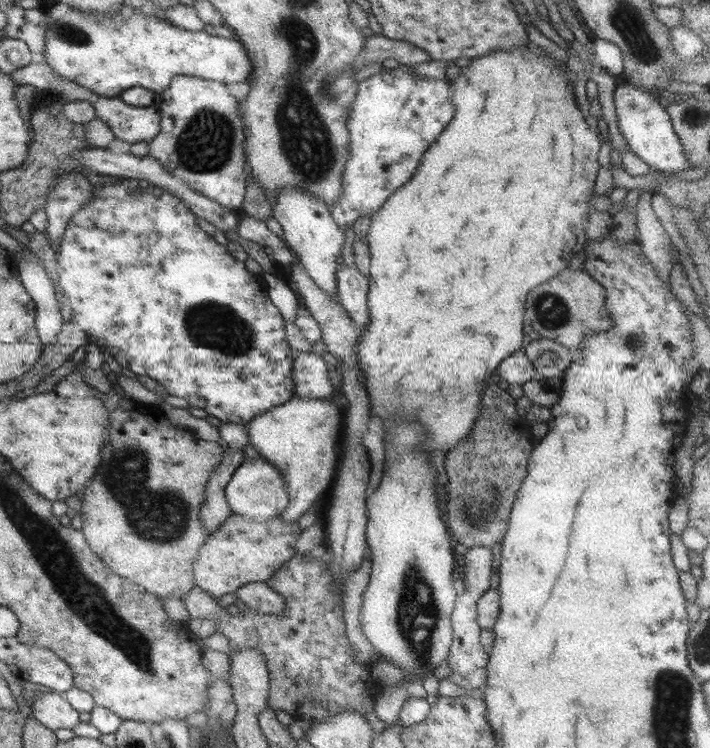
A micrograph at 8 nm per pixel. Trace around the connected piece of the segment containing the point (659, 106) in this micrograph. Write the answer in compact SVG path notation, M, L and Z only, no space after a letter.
M619 81L613 92L616 116L615 123L626 139L627 146L638 158L641 158L654 172L681 176L681 173L690 170L682 143L675 133L670 120L666 103L646 90L639 89L630 82Z

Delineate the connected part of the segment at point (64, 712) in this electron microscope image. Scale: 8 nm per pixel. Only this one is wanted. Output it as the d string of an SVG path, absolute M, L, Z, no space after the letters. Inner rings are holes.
M40 692L31 700L31 713L34 718L52 731L73 729L80 723L80 713L72 708L63 694Z

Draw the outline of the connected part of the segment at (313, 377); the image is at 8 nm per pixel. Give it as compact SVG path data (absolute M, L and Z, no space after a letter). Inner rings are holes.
M294 350L294 352L297 354L293 366L295 395L319 399L330 397L330 394L334 392L334 386L328 378L328 369L330 367L327 362L316 352L299 352L298 350Z

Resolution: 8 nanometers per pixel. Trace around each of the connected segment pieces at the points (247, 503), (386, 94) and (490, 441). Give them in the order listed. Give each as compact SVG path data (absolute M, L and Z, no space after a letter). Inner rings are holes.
M262 458L243 462L239 468L236 468L232 479L226 486L225 497L232 513L252 518L252 520L280 516L289 501L286 483L282 481L282 475L267 460Z
M400 66L393 70L382 69L378 75L357 84L347 120L349 145L342 175L341 195L337 198L338 202L329 206L333 221L342 232L345 233L345 229L352 226L361 216L378 213L380 206L412 178L422 162L422 157L436 142L438 135L453 116L451 81L448 78L416 77L408 71L407 66Z
M491 382L482 393L478 418L468 438L455 450L446 453L448 474L448 526L453 538L469 550L474 547L494 548L507 533L509 516L517 492L528 474L527 462L536 444L540 442L532 433L531 425L518 417L516 401L500 385ZM462 454L468 460L454 460Z

